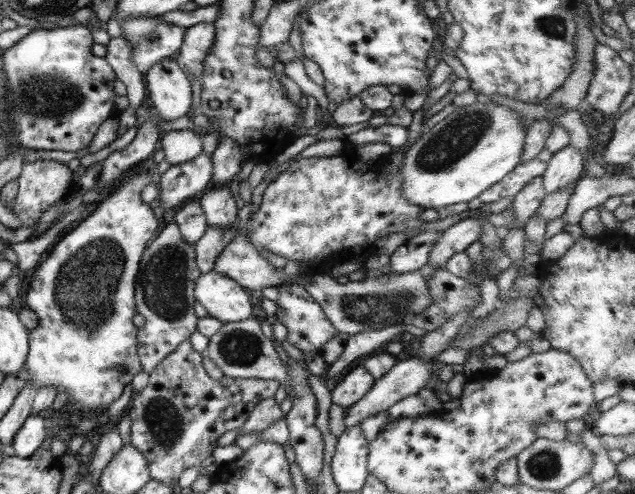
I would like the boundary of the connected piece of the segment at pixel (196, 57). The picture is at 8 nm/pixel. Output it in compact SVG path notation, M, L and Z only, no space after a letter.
M198 23L185 29L182 45L173 58L186 78L199 80L204 58L212 47L214 38L215 27L210 23Z

